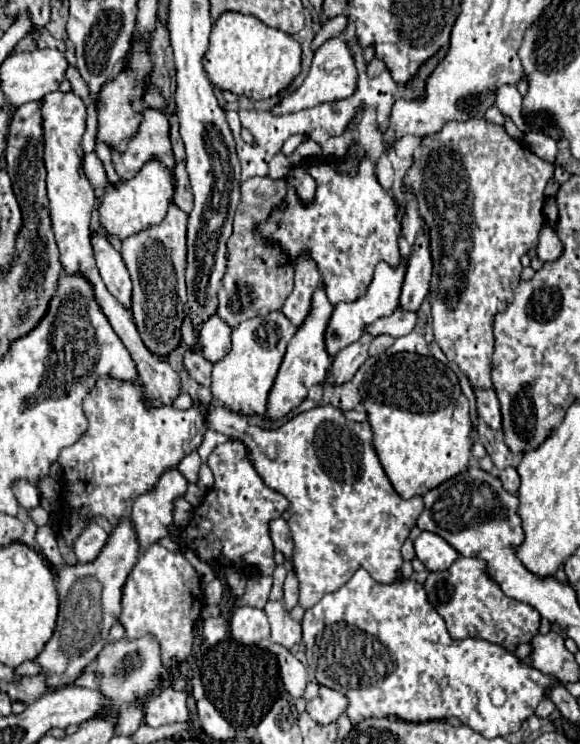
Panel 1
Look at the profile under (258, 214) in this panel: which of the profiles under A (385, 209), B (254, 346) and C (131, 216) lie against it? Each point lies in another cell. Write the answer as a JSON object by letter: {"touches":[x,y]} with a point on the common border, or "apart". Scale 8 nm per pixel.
{"A":{"touches":[272,238]},"B":{"touches":[255,317]},"C":"apart"}

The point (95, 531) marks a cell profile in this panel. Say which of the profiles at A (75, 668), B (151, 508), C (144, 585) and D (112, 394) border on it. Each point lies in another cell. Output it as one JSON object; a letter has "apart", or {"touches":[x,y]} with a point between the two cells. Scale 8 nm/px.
{"A":{"touches":[97,555]},"B":"apart","C":"apart","D":{"touches":[82,532]}}

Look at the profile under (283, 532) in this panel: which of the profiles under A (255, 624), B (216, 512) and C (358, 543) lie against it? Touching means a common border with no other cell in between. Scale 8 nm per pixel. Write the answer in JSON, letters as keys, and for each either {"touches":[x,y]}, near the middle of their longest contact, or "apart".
{"A":"apart","B":{"touches":[270,534]},"C":{"touches":[291,538]}}

